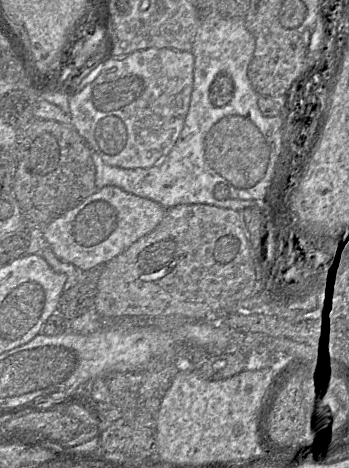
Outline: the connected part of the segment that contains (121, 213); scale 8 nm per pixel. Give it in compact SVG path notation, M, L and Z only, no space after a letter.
M109 185L98 189L81 204L54 219L43 229L43 233L48 246L58 259L74 265L81 271L97 270L153 231L163 219L165 212L166 208L151 199Z

